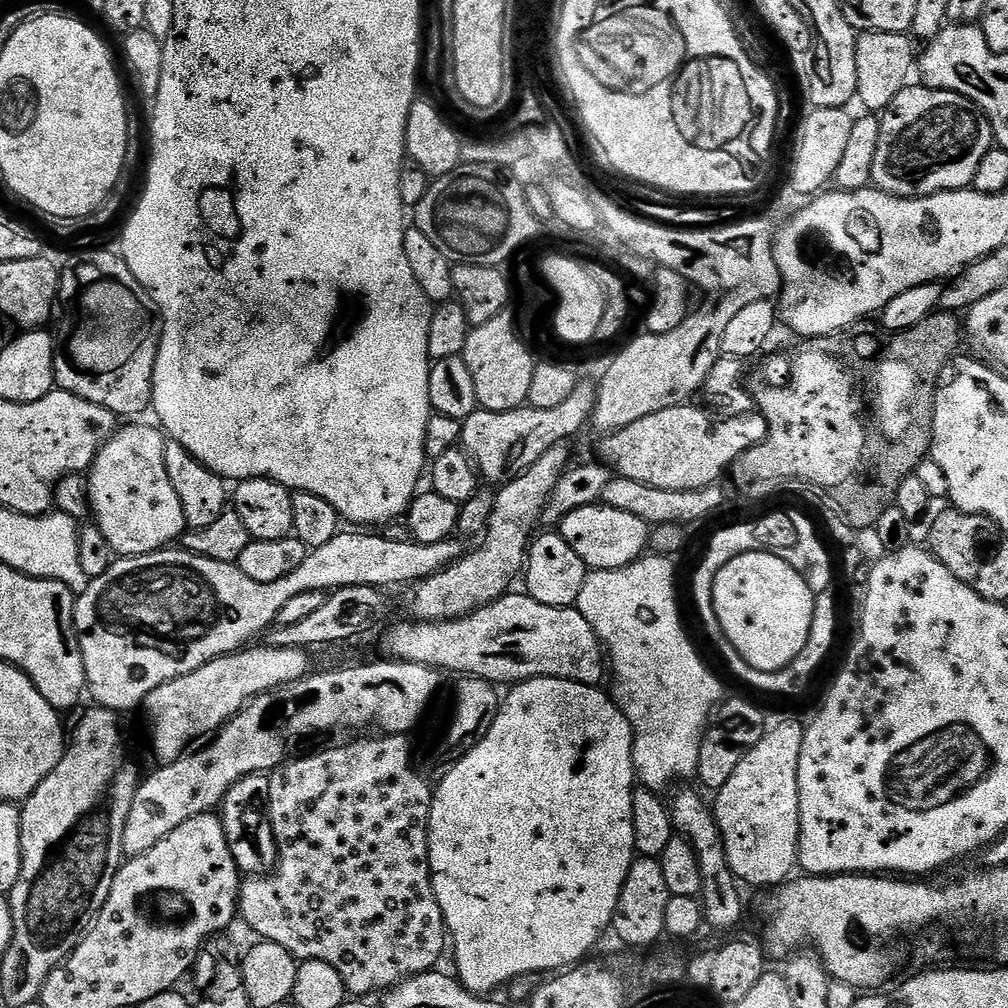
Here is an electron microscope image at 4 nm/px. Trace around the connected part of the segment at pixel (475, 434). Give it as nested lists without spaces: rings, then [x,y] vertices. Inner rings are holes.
[[[577,383],[574,394],[570,394],[566,402],[554,406],[554,410],[525,406],[509,412],[471,412],[462,421],[462,447],[472,457],[472,463],[487,483],[489,480],[495,486],[503,486],[534,466],[534,462],[538,462],[546,450],[555,444],[571,441],[571,436],[589,427],[592,411],[596,408],[596,389],[595,383]]]

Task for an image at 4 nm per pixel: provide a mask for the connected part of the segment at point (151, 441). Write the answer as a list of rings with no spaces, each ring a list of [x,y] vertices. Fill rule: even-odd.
[[[128,422],[125,426],[117,427],[112,437],[100,447],[88,478],[88,501],[92,504],[91,515],[94,522],[106,534],[106,542],[110,542],[113,553],[121,557],[141,556],[167,549],[181,539],[186,531],[182,502],[178,498],[178,490],[170,482],[170,474],[166,474],[166,458],[164,445],[166,436],[159,427],[151,428],[148,424]]]

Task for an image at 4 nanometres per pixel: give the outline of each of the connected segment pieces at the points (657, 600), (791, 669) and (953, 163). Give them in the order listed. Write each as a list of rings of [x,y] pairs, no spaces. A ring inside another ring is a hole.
[[[648,554],[634,561],[633,564],[628,564],[625,568],[616,568],[615,570],[606,570],[605,572],[599,570],[589,571],[586,582],[582,586],[582,594],[578,594],[574,605],[582,614],[582,618],[586,618],[586,622],[590,622],[590,626],[595,630],[603,651],[610,661],[611,671],[612,668],[616,671],[616,692],[614,691],[614,699],[624,709],[626,718],[632,724],[632,731],[634,733],[632,738],[632,761],[636,767],[636,775],[643,787],[653,790],[661,790],[660,788],[674,783],[675,780],[689,779],[691,781],[695,777],[698,770],[698,750],[704,737],[704,729],[708,727],[714,709],[722,700],[719,678],[700,661],[700,656],[696,653],[695,646],[688,641],[688,636],[684,633],[684,624],[680,621],[680,608],[676,605],[676,572],[672,569],[671,563],[673,561],[664,555]]]
[[[732,522],[728,525],[732,532],[727,532],[724,526],[720,526],[711,533],[711,537],[716,539],[716,544],[709,540],[707,541],[707,545],[712,547],[712,556],[702,556],[699,561],[700,565],[697,566],[696,573],[692,576],[692,583],[690,584],[691,595],[694,596],[700,592],[700,601],[694,604],[695,611],[700,612],[700,620],[704,623],[704,632],[712,639],[712,644],[716,647],[717,654],[724,659],[725,666],[742,683],[749,684],[750,687],[757,688],[760,692],[773,692],[776,696],[796,696],[799,692],[807,690],[808,683],[812,680],[812,675],[823,666],[824,659],[831,654],[832,647],[838,642],[838,632],[810,632],[810,638],[806,638],[806,646],[802,646],[802,654],[798,654],[798,658],[794,658],[794,662],[790,662],[777,672],[754,670],[754,666],[750,666],[750,662],[746,662],[746,658],[742,658],[742,654],[738,654],[738,650],[734,650],[730,638],[726,638],[726,634],[718,622],[716,611],[712,605],[712,584],[722,570],[722,566],[726,566],[731,562],[732,552],[739,552],[742,555],[756,551],[756,547],[752,545],[752,522],[742,522],[742,524],[740,522]]]
[[[909,86],[901,90],[882,113],[878,151],[874,153],[872,184],[882,192],[907,200],[914,200],[918,196],[933,196],[939,192],[959,192],[971,185],[974,174],[978,174],[978,162],[986,158],[993,146],[990,122],[974,102],[957,92],[938,92],[934,88]]]

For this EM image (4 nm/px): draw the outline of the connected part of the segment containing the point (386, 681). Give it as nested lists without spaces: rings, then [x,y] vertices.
[[[383,659],[376,660],[373,664],[356,664],[353,668],[332,668],[329,672],[313,671],[301,680],[291,680],[281,688],[263,692],[215,733],[214,739],[208,742],[213,744],[205,743],[200,746],[205,748],[197,747],[179,760],[173,760],[171,764],[160,764],[157,772],[152,772],[149,776],[147,773],[134,794],[130,818],[126,818],[126,831],[122,834],[125,857],[146,854],[150,846],[162,842],[162,838],[166,838],[170,830],[178,830],[182,822],[190,822],[190,818],[198,814],[219,809],[234,782],[246,776],[275,772],[289,759],[288,751],[298,747],[303,740],[308,740],[311,736],[336,732],[339,728],[364,728],[367,724],[377,724],[380,727],[377,729],[384,734],[411,733],[411,728],[423,718],[424,711],[431,706],[432,699],[440,692],[441,669],[425,664],[411,664],[405,660]]]

